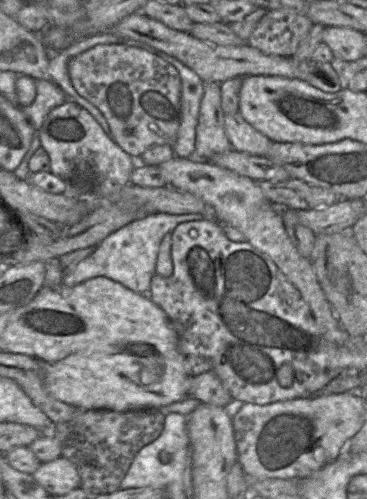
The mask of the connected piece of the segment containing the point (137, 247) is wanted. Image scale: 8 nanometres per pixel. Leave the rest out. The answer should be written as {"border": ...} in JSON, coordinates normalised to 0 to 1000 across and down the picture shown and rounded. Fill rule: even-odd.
{"border":[[[422,427],[368,441],[292,473],[259,497],[259,503],[221,523],[204,539],[180,553],[174,573],[199,575],[256,555],[292,555],[343,577],[390,589],[409,579],[414,555],[425,549],[425,527],[436,489],[447,473],[469,467],[493,447],[545,443],[561,435],[550,429],[455,429]]]}

